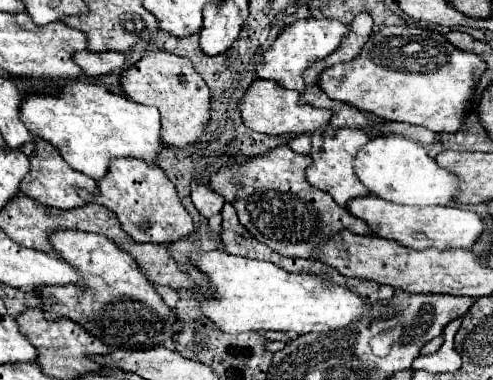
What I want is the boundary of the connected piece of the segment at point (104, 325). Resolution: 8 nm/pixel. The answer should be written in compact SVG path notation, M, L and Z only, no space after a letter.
M73 230L53 232L49 238L55 252L83 274L83 286L41 288L37 294L43 298L43 312L53 312L55 316L81 324L109 348L147 350L151 346L163 346L165 340L175 338L175 312L159 296L155 284L143 276L141 266L125 250L119 250L115 242L99 234Z

